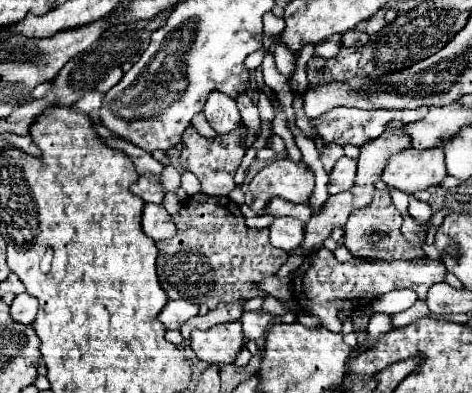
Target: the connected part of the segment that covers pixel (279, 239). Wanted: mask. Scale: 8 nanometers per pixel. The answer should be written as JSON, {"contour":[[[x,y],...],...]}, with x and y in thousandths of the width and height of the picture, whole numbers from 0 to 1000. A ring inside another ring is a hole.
{"contour":[[[583,555],[570,585],[574,621],[604,641],[621,641],[642,616],[642,570],[625,555]]]}

